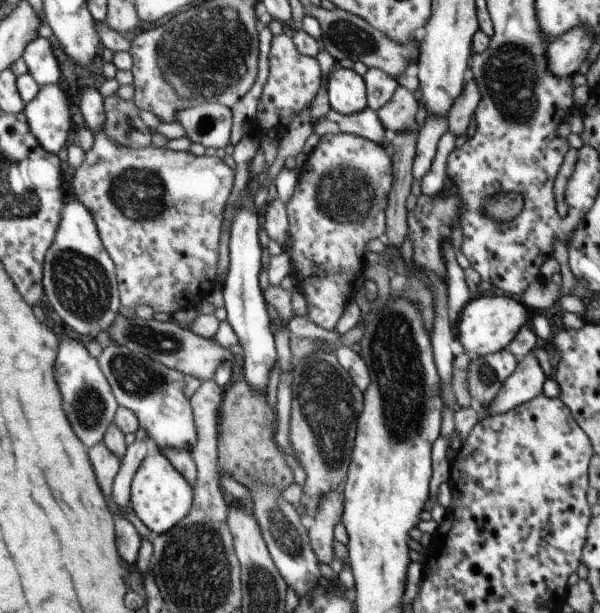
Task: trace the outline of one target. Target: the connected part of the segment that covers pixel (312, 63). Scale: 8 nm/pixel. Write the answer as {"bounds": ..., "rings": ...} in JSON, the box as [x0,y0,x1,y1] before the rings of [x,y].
{"bounds":[251,34,321,136],"rings":[[[286,34],[272,37],[269,53],[269,76],[263,87],[263,93],[257,105],[257,114],[251,123],[258,125],[253,131],[274,130],[279,136],[284,133],[293,117],[310,105],[321,89],[321,67],[316,57],[301,55],[293,43],[293,38]]]}

